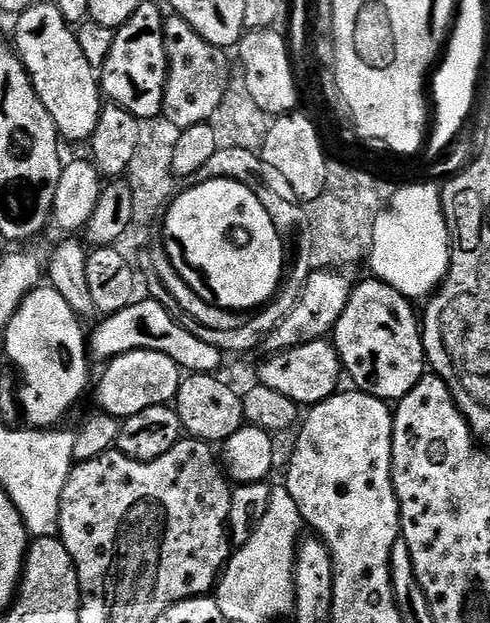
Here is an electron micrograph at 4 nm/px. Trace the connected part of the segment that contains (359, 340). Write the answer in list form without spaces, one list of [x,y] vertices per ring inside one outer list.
[[[370,279],[371,281],[365,281],[361,284],[359,282],[352,288],[351,295],[347,300],[346,307],[342,311],[341,316],[338,317],[338,321],[335,324],[334,329],[331,332],[331,341],[335,349],[338,351],[340,364],[344,369],[344,372],[349,373],[352,381],[355,383],[354,388],[360,392],[369,395],[373,395],[374,398],[381,398],[383,401],[388,403],[398,402],[399,399],[403,398],[417,385],[420,379],[425,375],[427,364],[426,357],[424,355],[423,339],[422,339],[422,330],[421,323],[418,319],[417,313],[414,313],[411,305],[412,302],[401,295],[393,287],[389,287],[388,284],[385,284],[383,281],[378,279]]]

